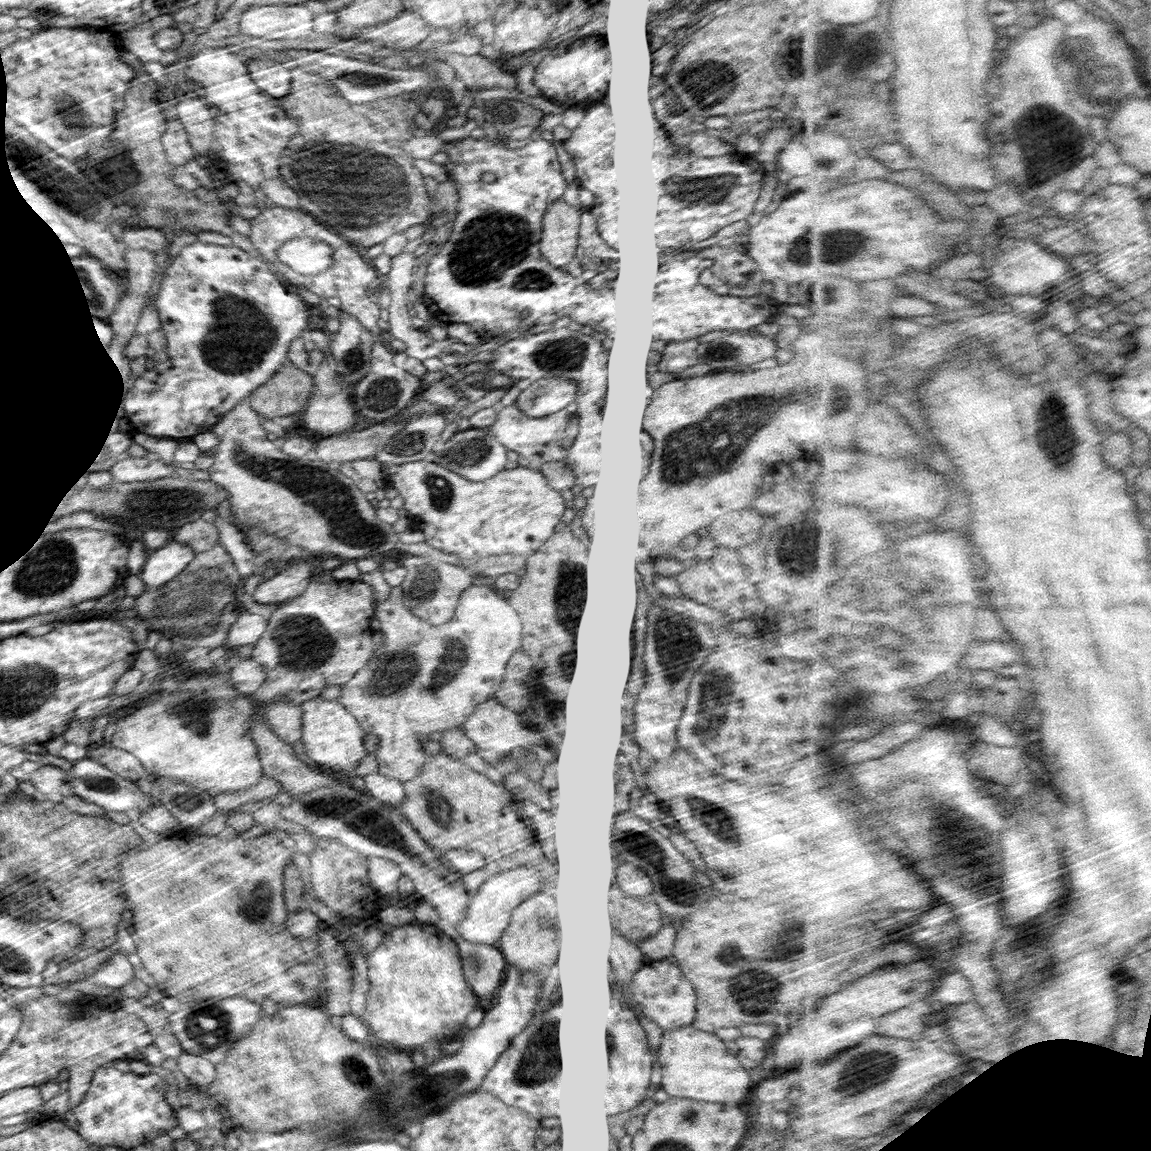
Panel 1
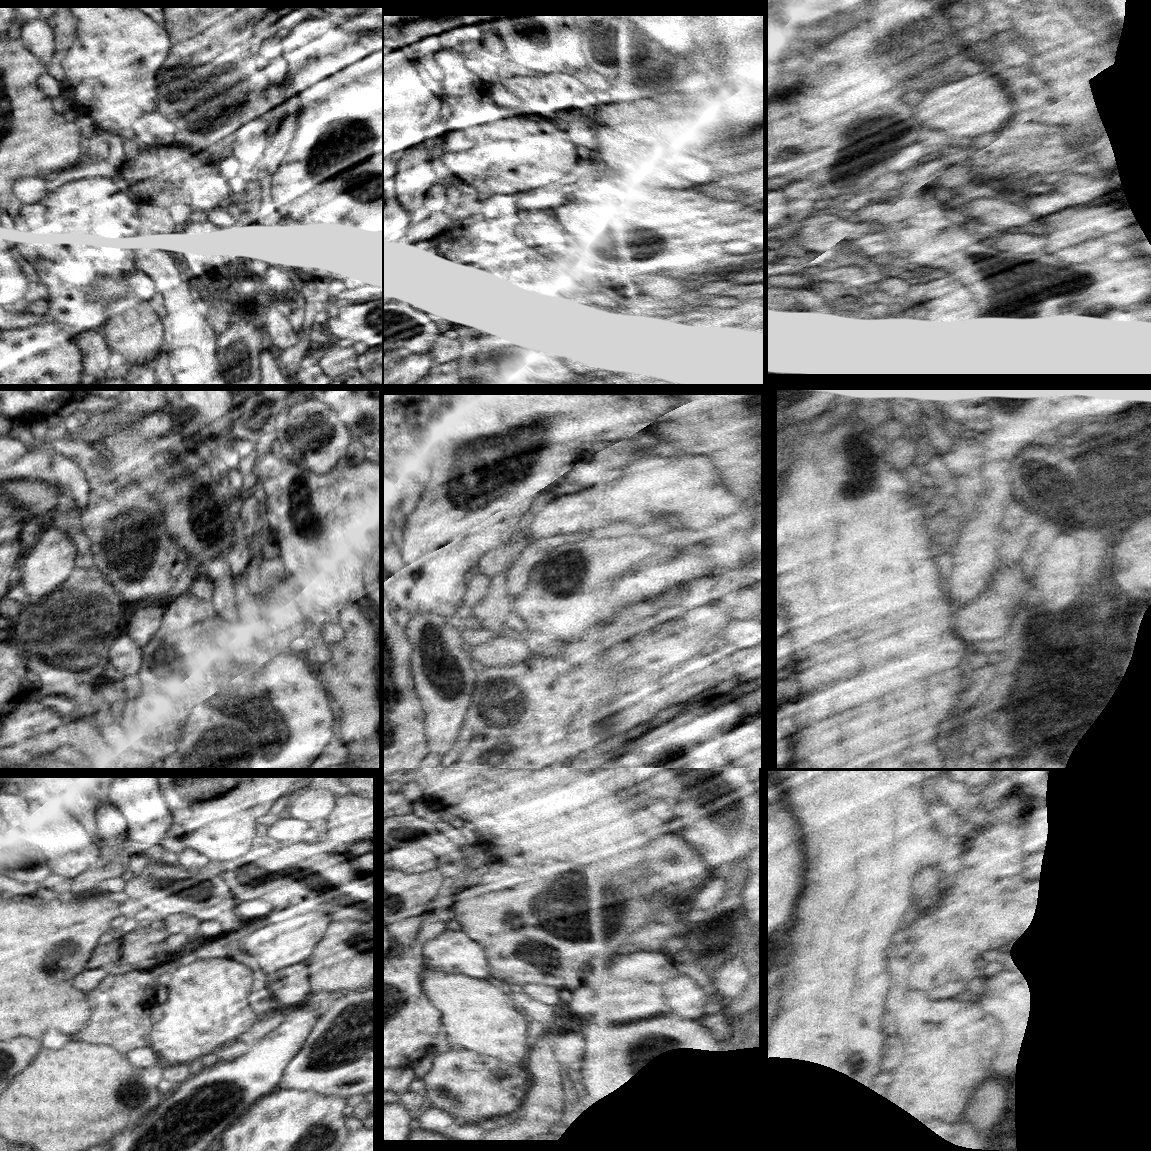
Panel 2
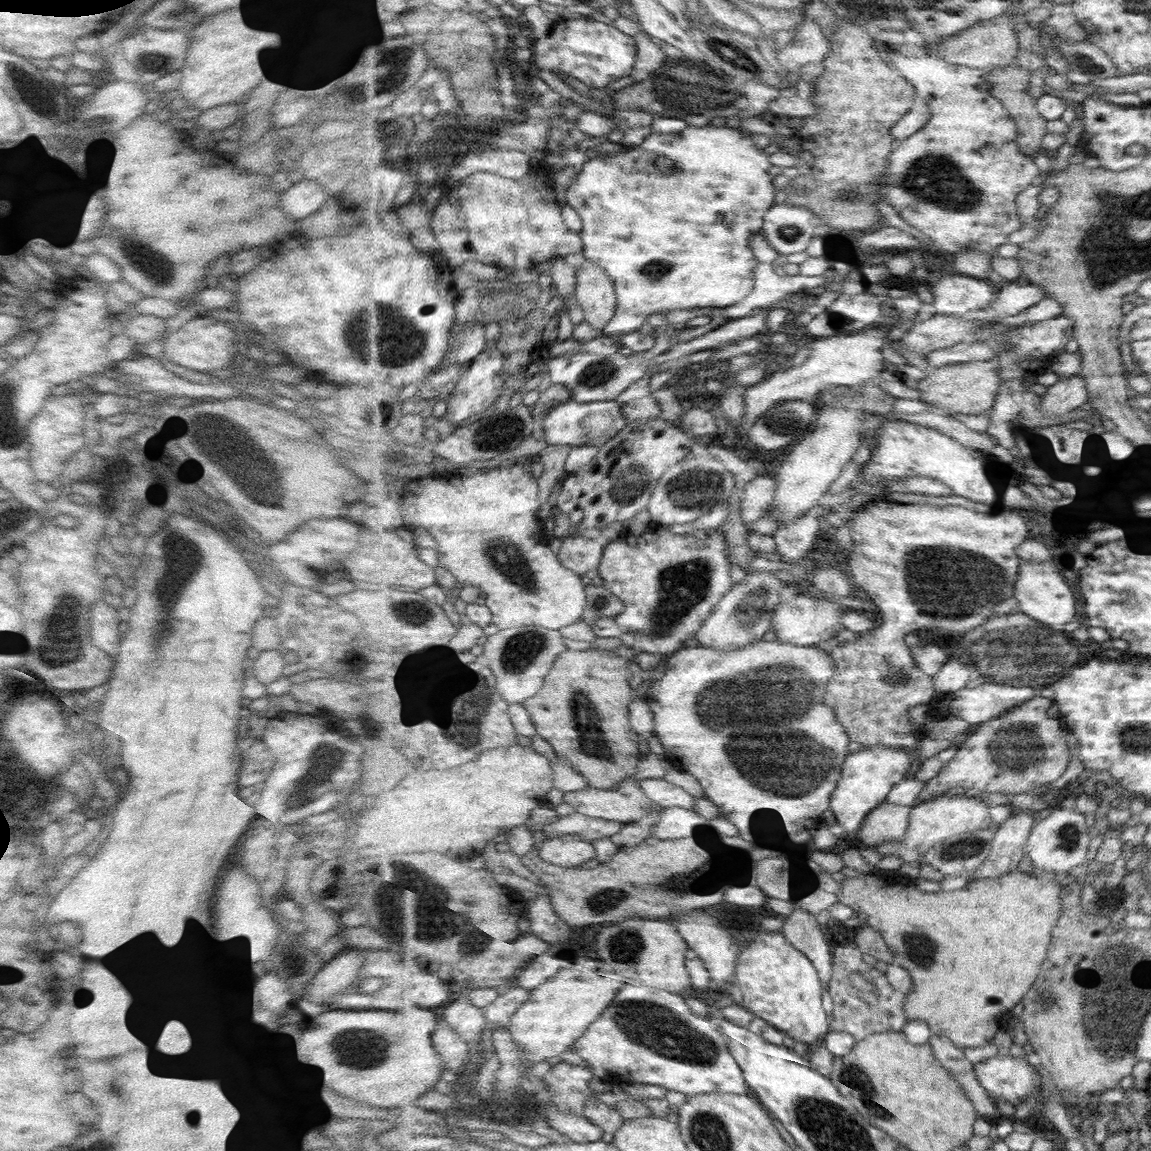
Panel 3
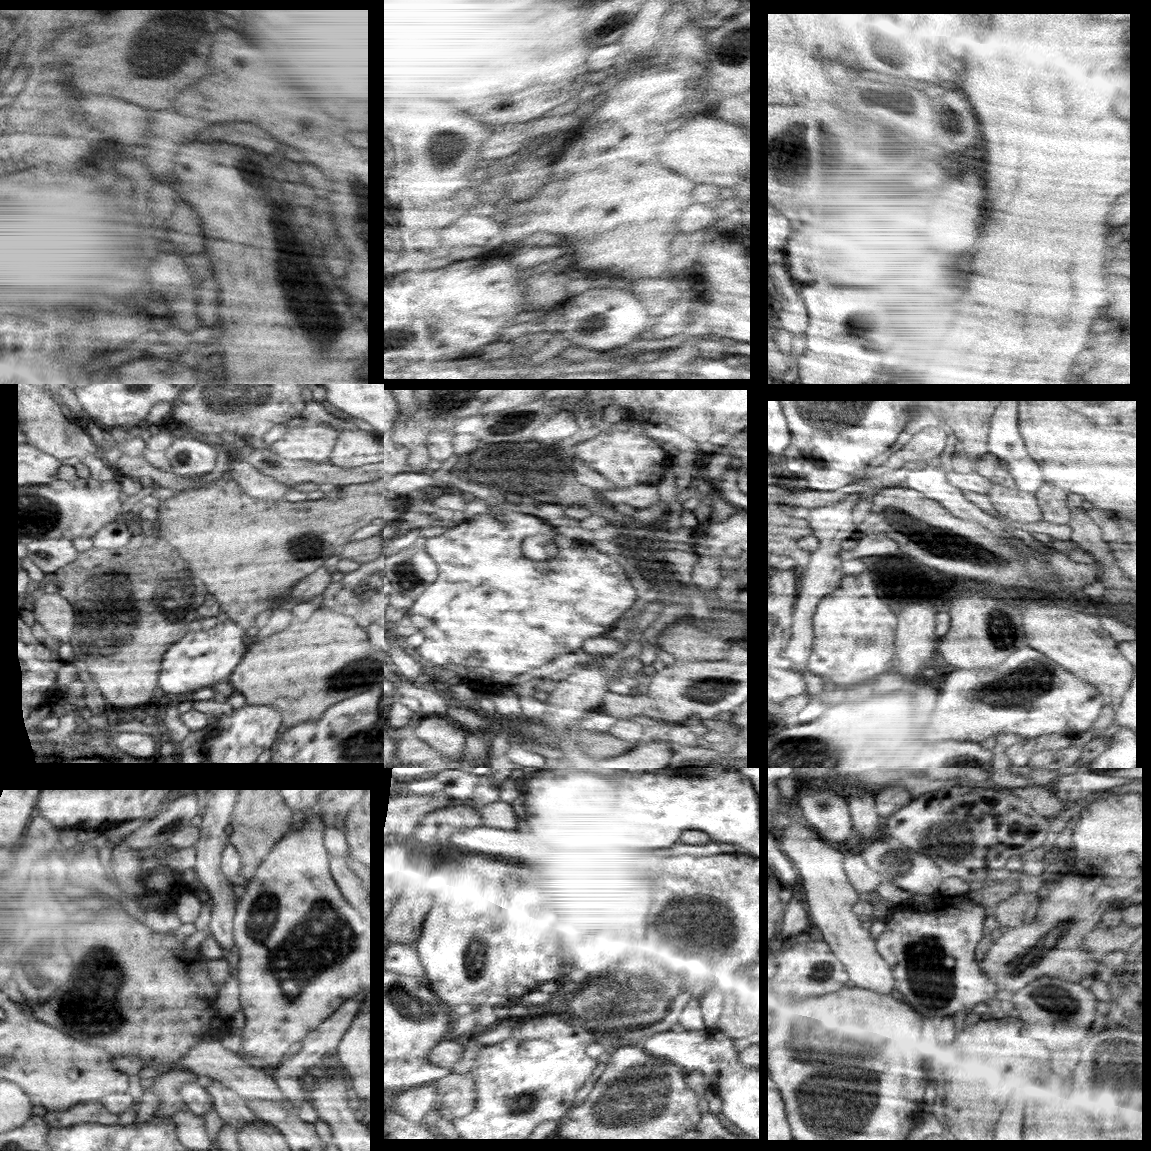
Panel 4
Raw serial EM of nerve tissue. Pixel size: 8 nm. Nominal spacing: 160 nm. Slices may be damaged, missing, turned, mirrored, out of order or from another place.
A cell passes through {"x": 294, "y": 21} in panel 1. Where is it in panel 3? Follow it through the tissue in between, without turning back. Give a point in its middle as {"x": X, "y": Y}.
{"x": 994, "y": 45}

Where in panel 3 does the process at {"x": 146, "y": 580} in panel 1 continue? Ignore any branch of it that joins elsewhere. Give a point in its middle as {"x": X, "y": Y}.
{"x": 1046, "y": 597}

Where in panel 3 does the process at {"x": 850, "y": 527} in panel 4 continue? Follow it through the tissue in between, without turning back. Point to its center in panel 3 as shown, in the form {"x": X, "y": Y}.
{"x": 803, "y": 931}

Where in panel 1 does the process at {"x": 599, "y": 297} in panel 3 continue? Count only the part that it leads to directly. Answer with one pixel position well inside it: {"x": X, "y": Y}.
{"x": 557, "y": 241}

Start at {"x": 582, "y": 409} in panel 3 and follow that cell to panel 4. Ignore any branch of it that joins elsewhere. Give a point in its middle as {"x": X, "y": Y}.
{"x": 646, "y": 759}

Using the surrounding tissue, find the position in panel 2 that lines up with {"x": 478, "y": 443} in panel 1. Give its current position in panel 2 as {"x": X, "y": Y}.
{"x": 322, "y": 419}

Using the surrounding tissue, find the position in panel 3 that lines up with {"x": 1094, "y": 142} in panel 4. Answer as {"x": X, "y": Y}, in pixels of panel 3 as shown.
{"x": 126, "y": 868}

